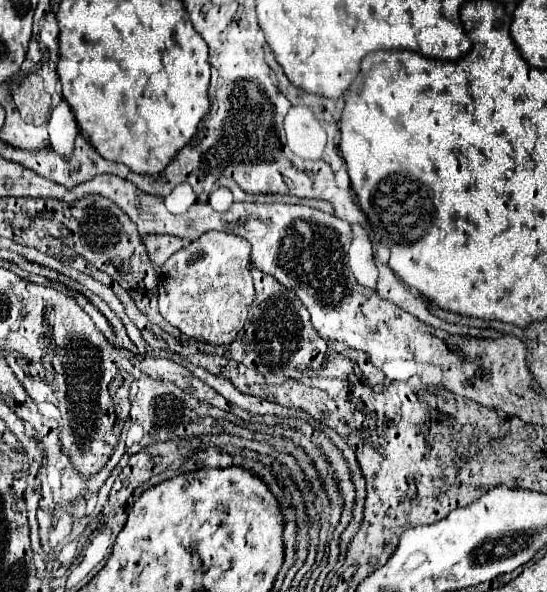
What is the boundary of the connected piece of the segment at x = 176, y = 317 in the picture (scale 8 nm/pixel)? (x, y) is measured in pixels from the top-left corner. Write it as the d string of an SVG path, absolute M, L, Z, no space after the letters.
M204 232L200 238L182 246L160 268L158 310L182 334L212 346L224 346L236 340L242 330L248 308L254 302L254 284L250 274L252 246L246 238L228 232Z

